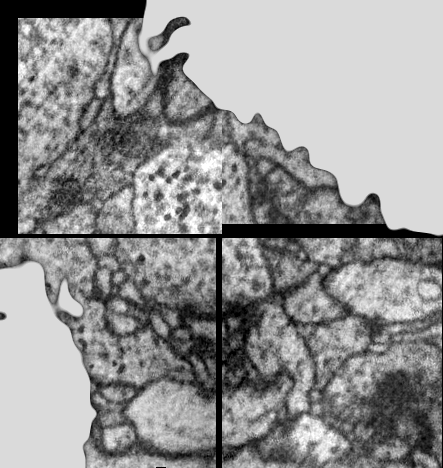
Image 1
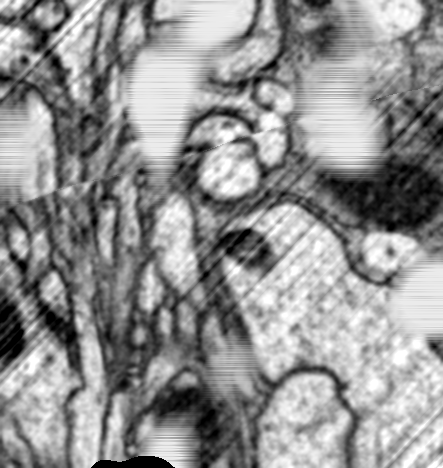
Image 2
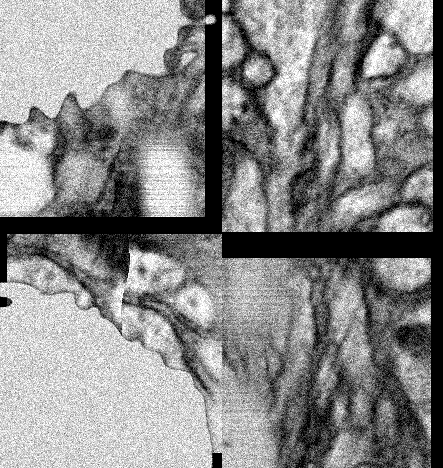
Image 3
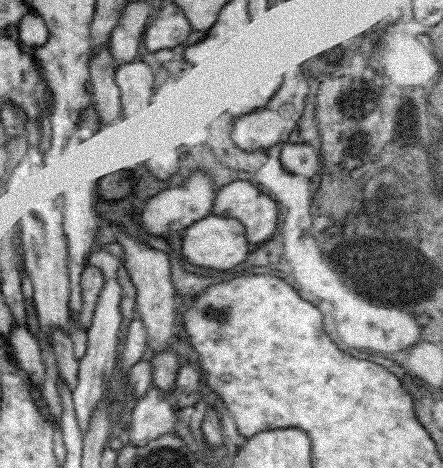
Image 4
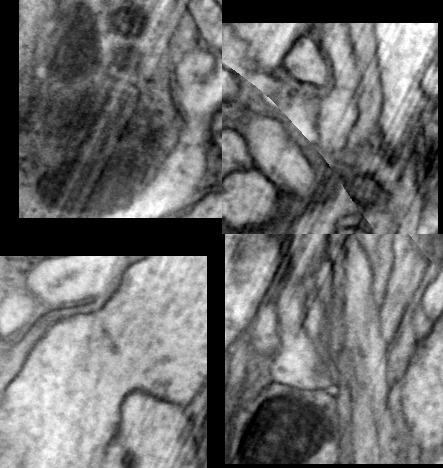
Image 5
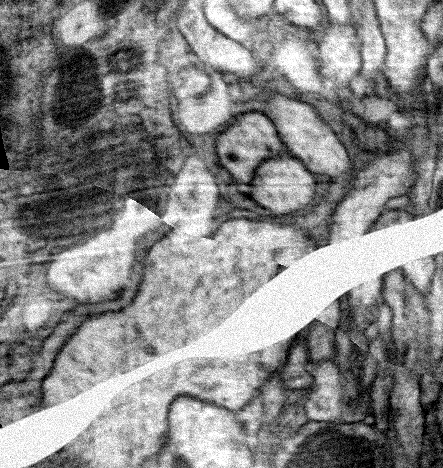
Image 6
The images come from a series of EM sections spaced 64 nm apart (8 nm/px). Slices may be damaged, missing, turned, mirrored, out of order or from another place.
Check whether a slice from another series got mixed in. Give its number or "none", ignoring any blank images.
1

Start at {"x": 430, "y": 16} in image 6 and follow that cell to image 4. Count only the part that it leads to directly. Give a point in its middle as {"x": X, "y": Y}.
{"x": 34, "y": 33}

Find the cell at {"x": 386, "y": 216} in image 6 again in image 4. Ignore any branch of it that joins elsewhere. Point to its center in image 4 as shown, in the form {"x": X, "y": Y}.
{"x": 93, "y": 280}

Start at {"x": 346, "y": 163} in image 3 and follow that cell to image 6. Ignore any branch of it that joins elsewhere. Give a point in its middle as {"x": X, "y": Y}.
{"x": 340, "y": 49}

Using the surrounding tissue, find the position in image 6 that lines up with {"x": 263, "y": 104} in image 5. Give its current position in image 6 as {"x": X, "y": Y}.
{"x": 289, "y": 86}

